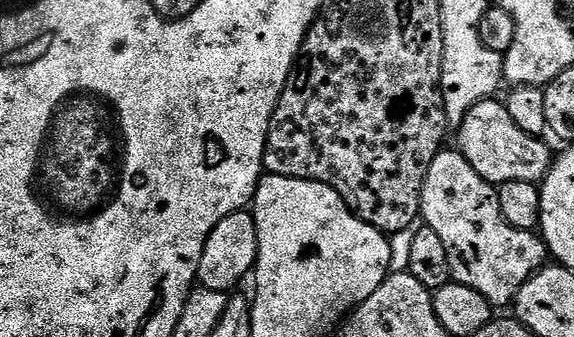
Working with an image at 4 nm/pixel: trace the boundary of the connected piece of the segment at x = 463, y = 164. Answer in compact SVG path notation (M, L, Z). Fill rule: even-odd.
M441 149L440 154L434 156L426 172L426 180L420 193L423 225L434 228L434 232L438 232L442 240L442 245L446 247L446 256L450 256L452 281L461 282L466 288L474 288L474 292L482 295L494 308L500 308L507 302L509 305L522 288L522 284L526 284L526 280L534 277L537 270L545 265L549 257L548 248L539 233L519 230L510 225L500 211L497 187L482 180L482 176L478 176L478 172L474 172L474 168L470 168L470 164L460 155L459 149L448 149Z

